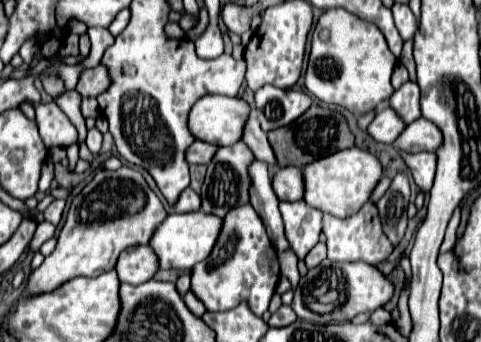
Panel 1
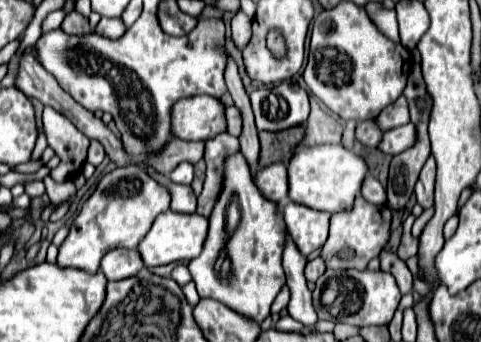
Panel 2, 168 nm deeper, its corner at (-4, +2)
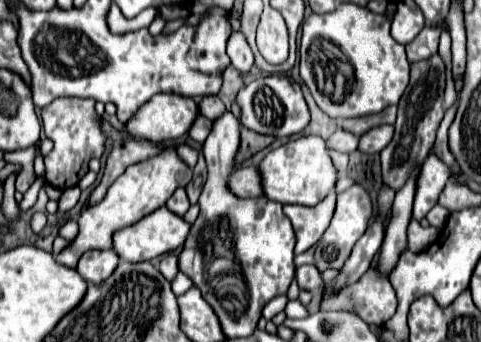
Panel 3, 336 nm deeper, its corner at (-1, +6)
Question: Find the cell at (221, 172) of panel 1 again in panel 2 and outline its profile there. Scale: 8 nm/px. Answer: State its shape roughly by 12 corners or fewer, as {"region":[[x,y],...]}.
{"region":[[219,134],[205,142],[207,178],[197,212],[209,216],[225,178],[225,158],[239,138]]}

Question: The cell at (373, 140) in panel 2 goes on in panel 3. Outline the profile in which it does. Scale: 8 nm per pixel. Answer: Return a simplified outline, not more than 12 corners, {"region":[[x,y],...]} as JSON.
{"region":[[336,132],[326,140],[328,150],[350,154],[358,148],[358,138]]}

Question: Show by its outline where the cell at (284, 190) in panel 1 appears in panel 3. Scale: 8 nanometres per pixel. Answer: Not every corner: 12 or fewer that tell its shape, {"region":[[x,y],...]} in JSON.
{"region":[[254,166],[232,172],[228,186],[238,198],[262,196]]}

